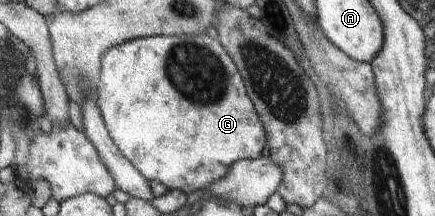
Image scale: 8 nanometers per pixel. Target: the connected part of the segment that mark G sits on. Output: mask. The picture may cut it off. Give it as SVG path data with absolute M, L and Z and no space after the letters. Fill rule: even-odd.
M207 33L202 35L179 35L176 37L143 37L111 47L102 53L102 67L98 87L96 88L96 98L105 126L121 154L135 166L145 180L149 182L157 180L163 186L167 186L168 190L176 189L188 195L195 192L195 190L206 188L215 179L225 176L227 169L235 162L261 157L263 148L267 146L265 129L259 118L257 118L257 112L255 112L251 100L247 98L243 78L239 76L239 69L218 39L212 38Z

